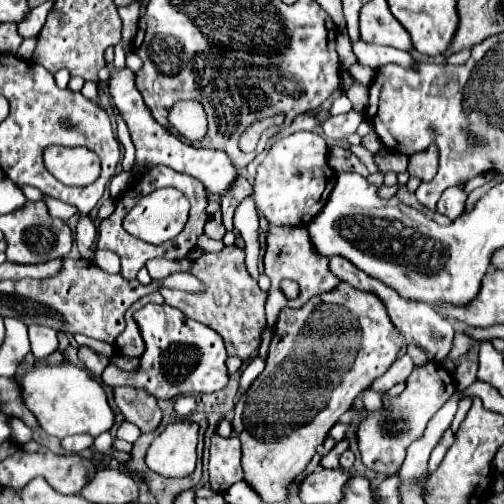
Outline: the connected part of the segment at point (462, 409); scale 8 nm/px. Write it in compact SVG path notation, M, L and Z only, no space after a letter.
M468 398L460 399L460 403L458 403L458 411L456 411L456 415L454 415L454 419L452 419L452 425L450 425L450 429L452 429L454 433L458 431L458 425L462 423L462 419L465 418L471 405L472 405L471 399Z

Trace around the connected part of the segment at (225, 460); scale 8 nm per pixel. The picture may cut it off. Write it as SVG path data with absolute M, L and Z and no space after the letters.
M212 435L210 445L210 487L218 493L224 493L230 485L242 481L240 467L240 439L228 437L222 439Z

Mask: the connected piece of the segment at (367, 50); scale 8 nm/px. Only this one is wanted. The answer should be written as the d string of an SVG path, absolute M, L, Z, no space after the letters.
M362 39L352 41L354 47L354 55L358 57L360 63L378 69L386 63L400 63L400 65L414 65L414 59L410 57L410 53L394 49L394 47L384 47L384 45L376 45L376 43L364 43Z

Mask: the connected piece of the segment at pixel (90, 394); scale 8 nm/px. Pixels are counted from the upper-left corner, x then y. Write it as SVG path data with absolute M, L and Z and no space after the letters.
M64 359L62 363L46 365L28 365L26 373L16 379L24 405L38 419L40 427L58 439L76 433L90 433L98 437L104 431L110 431L114 425L114 413L108 407L106 393L100 383L96 383L84 369L76 367L72 361Z

